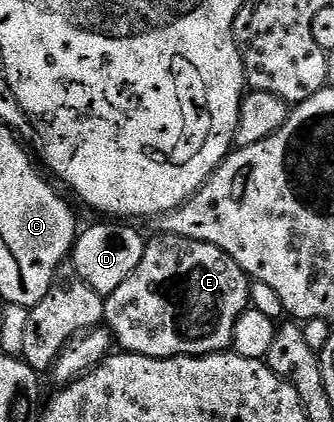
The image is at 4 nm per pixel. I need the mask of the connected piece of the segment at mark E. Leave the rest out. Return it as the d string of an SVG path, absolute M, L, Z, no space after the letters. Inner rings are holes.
M161 233L156 236L153 238L150 236L146 240L143 259L139 259L139 267L135 267L135 271L131 271L131 275L127 275L126 281L116 291L111 291L109 297L105 298L104 324L112 333L114 342L124 352L143 355L144 357L206 357L208 353L226 352L233 344L233 332L235 331L235 323L239 321L239 315L243 315L243 311L250 308L251 305L250 277L243 271L243 267L239 267L239 263L235 263L235 259L231 259L231 255L227 255L227 251L223 251L211 243L187 239L186 237L176 237L170 233Z

